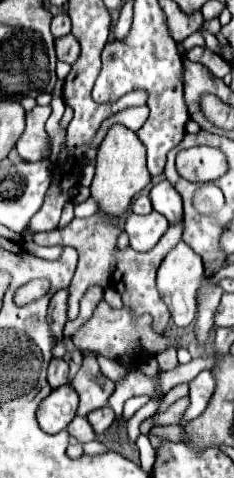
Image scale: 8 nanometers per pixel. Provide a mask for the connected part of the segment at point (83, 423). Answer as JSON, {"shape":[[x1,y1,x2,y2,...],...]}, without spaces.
{"shape":[[75,416,67,430,69,430,69,434,75,436,79,442,91,442,91,440,95,440,95,432,93,432,91,424,89,424,83,416]]}

